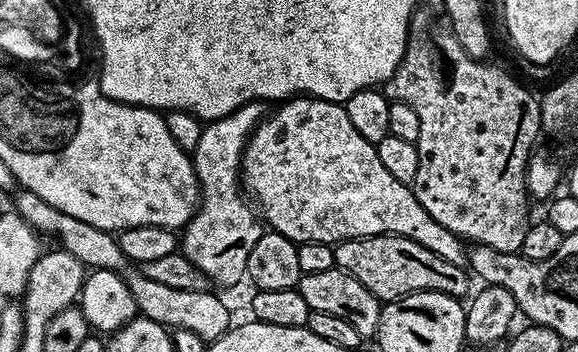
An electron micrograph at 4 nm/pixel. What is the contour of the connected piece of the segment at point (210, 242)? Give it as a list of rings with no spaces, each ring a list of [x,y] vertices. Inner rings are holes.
[[[259,102],[246,104],[233,110],[233,114],[229,114],[225,118],[210,121],[204,127],[193,153],[193,163],[199,183],[199,207],[192,214],[187,227],[182,229],[181,251],[184,256],[189,258],[189,262],[193,262],[193,266],[197,266],[197,270],[201,270],[207,275],[207,279],[212,285],[235,284],[239,279],[242,281],[246,277],[249,254],[252,252],[253,246],[257,246],[257,238],[261,238],[265,231],[256,209],[249,203],[248,197],[241,187],[243,151],[255,125],[265,115],[263,108],[264,105]]]

